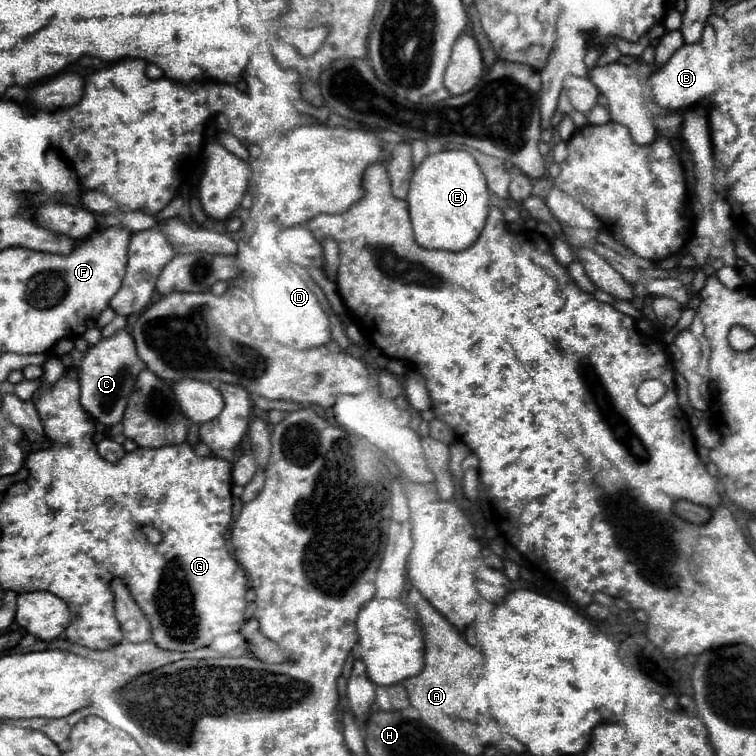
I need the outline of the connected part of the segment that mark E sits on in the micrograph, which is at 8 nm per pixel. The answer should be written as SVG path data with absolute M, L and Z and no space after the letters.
M444 150L426 156L424 162L414 170L406 198L416 244L428 250L448 252L470 248L484 230L488 200L486 178L466 150Z

